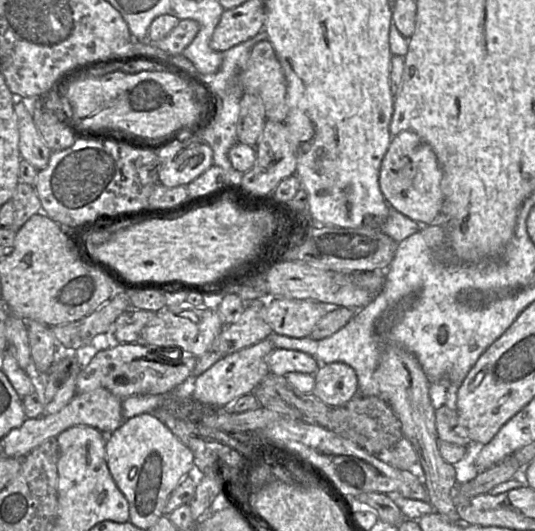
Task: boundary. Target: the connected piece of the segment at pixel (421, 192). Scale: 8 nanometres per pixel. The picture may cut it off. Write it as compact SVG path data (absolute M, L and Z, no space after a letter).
M402 131L393 137L381 162L380 190L388 205L422 226L431 225L441 213L443 194L442 171L431 147L416 133Z

